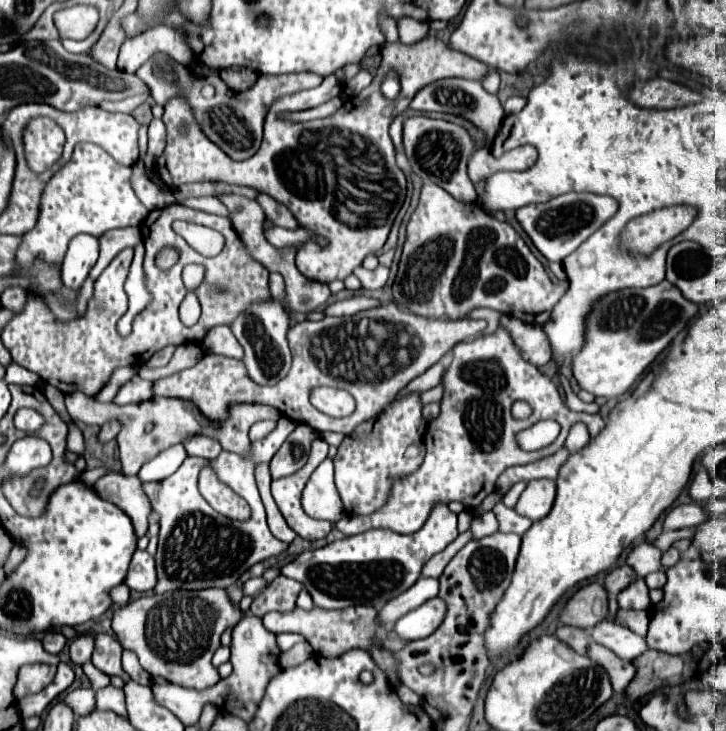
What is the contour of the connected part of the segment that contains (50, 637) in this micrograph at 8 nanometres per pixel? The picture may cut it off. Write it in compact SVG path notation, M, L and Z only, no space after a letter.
M53 630L53 632L47 632L43 636L43 648L47 652L51 652L51 654L59 654L61 648L63 648L63 644L65 644L65 636L61 632L55 632Z

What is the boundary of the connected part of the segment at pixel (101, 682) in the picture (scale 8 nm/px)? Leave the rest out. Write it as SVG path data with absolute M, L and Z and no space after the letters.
M85 662L85 664L83 664L83 672L87 674L87 678L91 680L91 686L93 686L95 690L101 690L101 688L105 688L105 686L111 684L109 676L103 674L101 670L97 670L91 662Z

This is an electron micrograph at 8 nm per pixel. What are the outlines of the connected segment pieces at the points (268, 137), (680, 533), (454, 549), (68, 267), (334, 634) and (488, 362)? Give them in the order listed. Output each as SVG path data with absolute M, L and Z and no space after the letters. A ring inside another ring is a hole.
M427 36L419 44L403 45L399 56L387 56L387 61L392 61L392 70L395 67L395 61L399 58L399 72L401 94L397 100L385 100L380 91L373 91L376 99L363 100L361 104L353 106L353 102L345 104L341 108L341 114L335 114L333 118L325 120L315 120L315 122L301 122L301 124L291 124L291 122L281 122L277 118L279 112L289 110L287 96L281 100L275 100L267 112L265 118L265 136L259 152L243 162L231 160L219 146L215 146L207 136L202 132L200 126L195 121L193 108L187 98L175 96L164 106L162 116L165 126L167 126L167 146L163 154L157 160L157 172L161 180L169 188L177 188L181 184L189 184L195 180L227 180L229 184L243 184L243 186L253 186L259 192L267 192L273 196L277 202L285 204L293 216L299 220L303 228L309 228L317 234L323 234L329 238L329 248L299 248L297 250L297 270L315 282L329 284L333 280L345 280L369 254L377 254L383 244L387 242L389 230L393 226L393 220L405 200L405 174L399 170L395 162L395 148L389 138L389 126L395 120L395 116L405 114L409 110L411 100L419 90L425 86L445 80L445 78L467 78L481 82L489 74L489 66L485 66L479 60L467 58L465 54L447 50L447 46L437 40L435 36Z
M665 530L653 544L655 546L659 546L661 550L667 550L673 542L677 542L677 540L683 540L683 538L693 538L695 536L695 530Z
M467 530L467 532L463 532L463 534L459 534L443 552L439 552L439 554L435 554L429 562L427 562L427 566L423 568L423 576L431 576L431 578L439 578L441 574L443 574L443 570L445 570L445 566L449 564L449 560L467 544L467 542L471 542L473 540L473 534L471 534L471 530Z
M79 234L71 240L69 250L63 258L63 282L77 290L95 266L99 256L99 238L91 234Z
M315 606L313 610L295 608L295 610L289 610L289 612L269 612L269 614L263 616L263 624L273 634L299 632L307 638L307 642L313 646L313 650L317 654L331 656L331 658L333 658L333 654L343 654L343 652L353 650L353 648L371 650L371 656L375 658L375 664L389 674L389 680L393 684L397 684L399 678L397 678L397 666L395 666L393 654L381 650L373 642L373 636L377 632L375 630L375 614L377 614L377 610L371 610L371 606L351 606L347 610L323 610L323 608Z
M499 326L493 334L457 344L453 348L453 362L447 368L443 384L445 394L441 400L441 414L429 422L425 432L427 454L423 464L409 474L409 480L393 482L385 506L373 514L341 518L339 524L335 524L339 532L353 536L371 528L391 528L397 534L411 534L427 522L437 504L449 504L453 500L461 502L467 510L477 510L481 506L479 500L495 490L495 482L503 470L543 460L561 450L573 422L585 422L591 438L605 428L603 416L571 412L563 404L557 384L521 356L511 334L503 326ZM515 400L531 404L533 414L529 420L519 422L511 416L511 404ZM539 420L559 422L559 438L551 444L551 448L521 452L515 436Z

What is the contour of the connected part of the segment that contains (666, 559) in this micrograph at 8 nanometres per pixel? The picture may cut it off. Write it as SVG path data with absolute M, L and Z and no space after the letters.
M671 546L663 555L661 571L666 572L671 566L674 566L680 559L678 550Z

